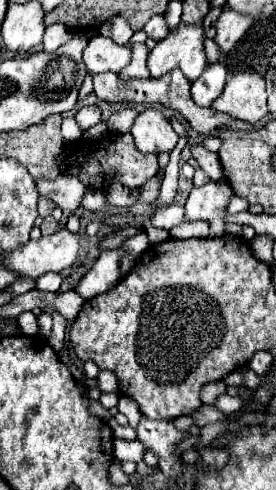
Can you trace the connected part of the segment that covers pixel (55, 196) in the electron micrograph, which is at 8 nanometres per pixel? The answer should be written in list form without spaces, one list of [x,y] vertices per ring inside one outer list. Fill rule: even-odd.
[[[58,176],[56,180],[36,180],[36,190],[40,196],[54,200],[64,210],[62,224],[68,220],[70,212],[80,208],[82,198],[88,192],[88,188],[76,178],[78,176]]]

